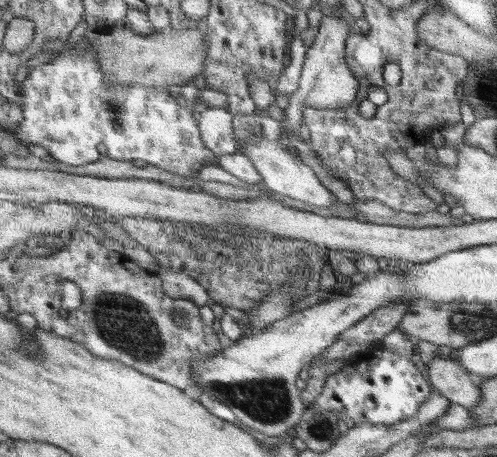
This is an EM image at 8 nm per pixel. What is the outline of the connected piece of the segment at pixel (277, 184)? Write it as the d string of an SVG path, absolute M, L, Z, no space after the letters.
M250 136L240 146L236 140L238 152L246 155L254 168L261 174L261 185L266 190L278 195L287 196L294 200L302 201L317 207L333 207L338 201L336 197L320 183L320 180L306 164L302 164L298 158L294 158L290 152L282 150L276 140L266 140L264 136Z

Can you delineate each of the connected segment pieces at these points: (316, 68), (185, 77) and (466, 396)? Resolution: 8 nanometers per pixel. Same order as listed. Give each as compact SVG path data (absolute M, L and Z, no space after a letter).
M339 13L324 14L320 24L316 40L305 54L298 89L289 95L290 106L284 110L286 124L289 130L295 132L303 123L305 110L308 108L348 109L350 105L354 105L360 91L360 82L345 60L346 44L355 37L356 32Z
M121 26L111 34L97 34L97 61L109 85L129 85L134 83L155 87L184 85L195 76L205 71L207 64L208 44L204 35L198 30L172 30L166 27L160 34L149 36L134 33L130 28Z
M436 356L428 364L427 375L430 384L434 385L436 392L445 396L450 402L465 406L467 409L477 405L481 401L481 387L470 378L464 368L460 372L460 366L452 359L442 360Z

